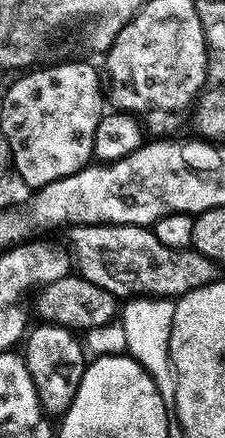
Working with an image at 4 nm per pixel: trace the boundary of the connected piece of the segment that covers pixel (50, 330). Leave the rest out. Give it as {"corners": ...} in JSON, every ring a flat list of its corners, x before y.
{"corners":[[39,324,39,327,33,330,25,338,25,357,33,388,39,397,39,407,47,416,61,416,69,408,69,404,73,404,73,396,77,396,83,369,88,364,85,346,80,339,78,342,75,339,78,337,65,326]]}

